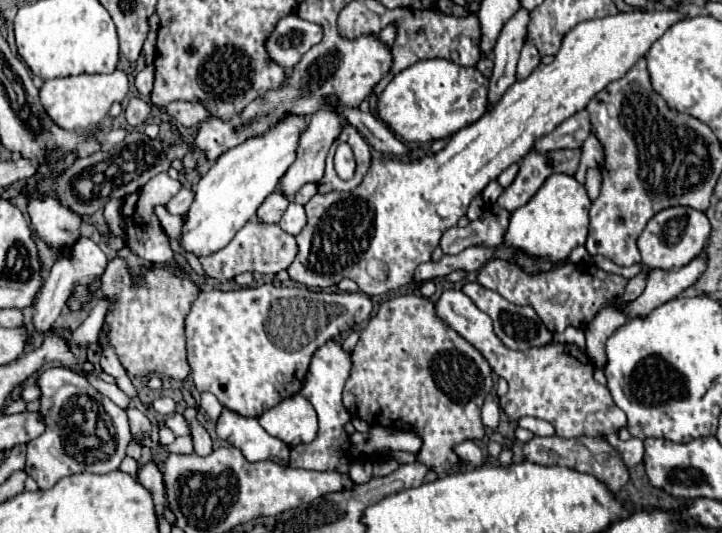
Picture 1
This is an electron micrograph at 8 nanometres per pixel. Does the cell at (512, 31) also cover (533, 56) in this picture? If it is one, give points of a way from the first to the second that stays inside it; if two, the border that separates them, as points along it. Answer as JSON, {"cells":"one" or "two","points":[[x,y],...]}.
{"cells":"two","points":[[516,81],[517,64],[520,58],[521,50],[523,49],[523,46],[525,45],[526,41]]}

